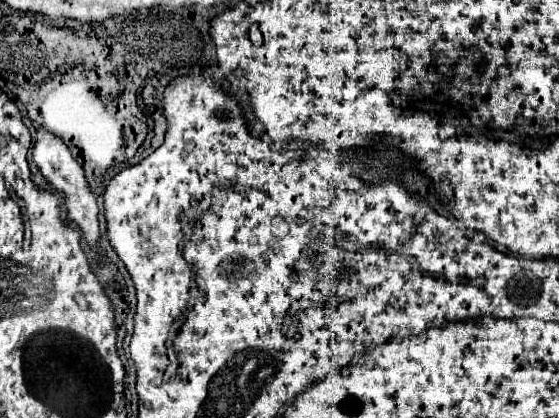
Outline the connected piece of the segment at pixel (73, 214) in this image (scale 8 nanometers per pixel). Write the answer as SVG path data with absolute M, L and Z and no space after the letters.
M36 126L36 142L32 148L32 156L34 156L34 162L38 164L40 172L44 174L44 178L50 182L50 188L56 192L62 192L62 196L66 200L66 208L68 208L68 218L80 228L86 242L90 246L94 246L96 238L100 234L100 230L98 230L98 204L96 204L96 196L92 194L92 190L88 186L88 180L84 176L84 168L72 158L70 150L62 142L62 138L58 138L56 134L50 134L48 130L42 130L42 126Z

